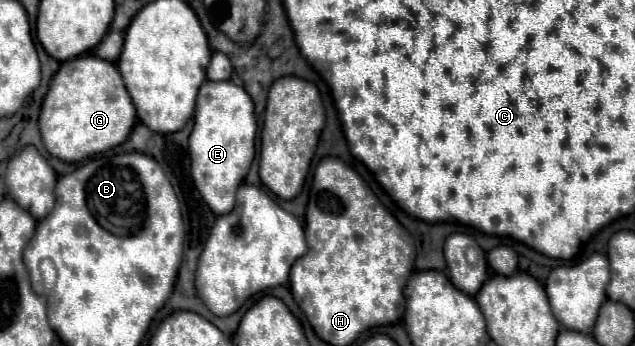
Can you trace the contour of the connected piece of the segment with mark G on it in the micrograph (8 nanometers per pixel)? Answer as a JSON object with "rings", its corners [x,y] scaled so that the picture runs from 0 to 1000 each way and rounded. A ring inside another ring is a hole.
{"rings":[[[123,162],[85,214],[66,295],[63,382],[72,434],[101,468],[129,468],[192,416],[214,358],[214,318],[186,197],[154,162]]]}

